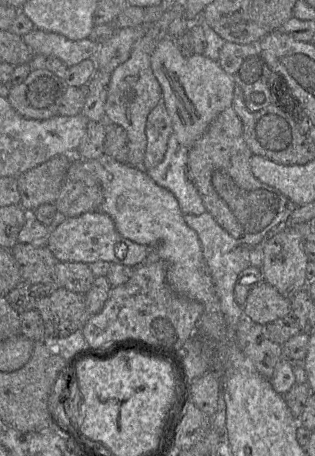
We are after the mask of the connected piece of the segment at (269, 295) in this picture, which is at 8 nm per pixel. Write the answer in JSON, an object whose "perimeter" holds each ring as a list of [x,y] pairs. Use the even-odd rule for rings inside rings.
{"perimeter":[[[265,282],[250,292],[243,306],[243,314],[253,322],[265,326],[291,315],[291,299]]]}

